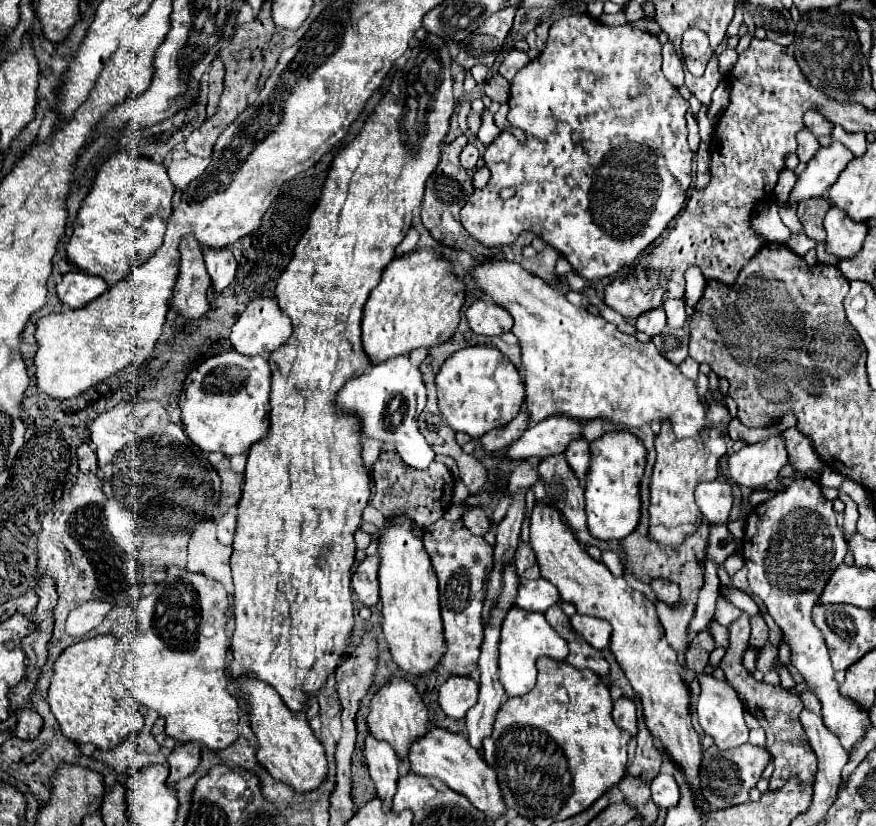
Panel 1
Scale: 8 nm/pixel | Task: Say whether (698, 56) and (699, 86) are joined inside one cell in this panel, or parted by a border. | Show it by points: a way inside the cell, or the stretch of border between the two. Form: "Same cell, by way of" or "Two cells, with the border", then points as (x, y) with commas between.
Two cells, with the border (689, 71), (691, 75), (703, 76), (707, 63), (712, 59), (712, 56), (714, 54)

